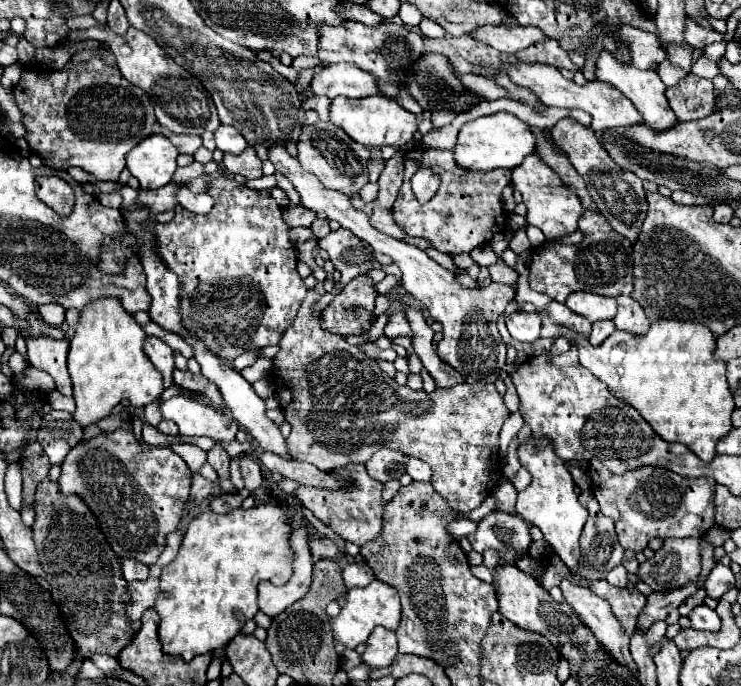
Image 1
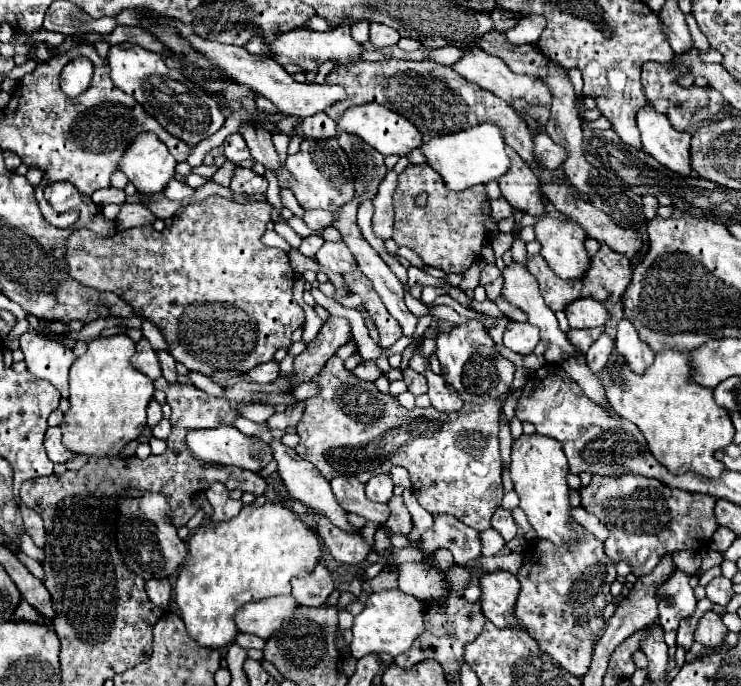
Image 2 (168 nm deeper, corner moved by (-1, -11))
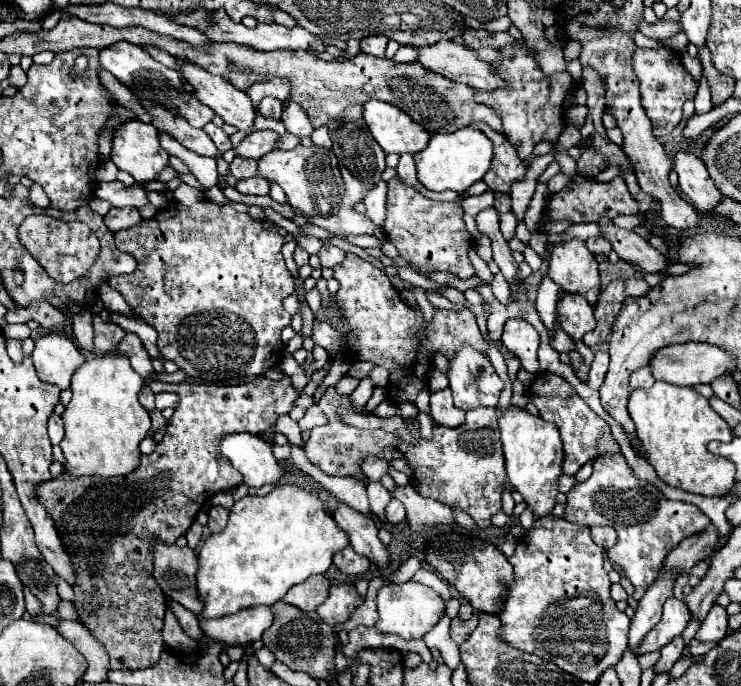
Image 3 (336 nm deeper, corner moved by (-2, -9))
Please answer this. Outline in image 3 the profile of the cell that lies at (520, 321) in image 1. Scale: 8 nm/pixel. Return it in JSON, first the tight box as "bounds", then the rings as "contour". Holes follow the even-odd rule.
{"bounds":[503,319,539,373],"contour":[[[507,319],[503,331],[503,345],[519,357],[521,367],[529,373],[539,373],[537,349],[539,349],[539,333],[527,319]]]}

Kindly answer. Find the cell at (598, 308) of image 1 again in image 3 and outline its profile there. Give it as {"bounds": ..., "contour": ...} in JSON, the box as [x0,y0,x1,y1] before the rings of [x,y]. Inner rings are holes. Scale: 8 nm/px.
{"bounds":[557,293,595,341],"contour":[[[565,293],[565,297],[557,303],[559,323],[567,331],[567,335],[577,341],[585,333],[595,329],[595,315],[589,301],[577,293]]]}

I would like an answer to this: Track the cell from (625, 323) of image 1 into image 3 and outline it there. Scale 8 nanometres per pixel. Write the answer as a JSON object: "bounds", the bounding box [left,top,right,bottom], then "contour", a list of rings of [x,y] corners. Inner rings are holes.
{"bounds":[631,367,655,387],"contour":[[[641,367],[635,373],[631,373],[631,387],[651,387],[655,383],[655,377],[651,373],[651,367]]]}

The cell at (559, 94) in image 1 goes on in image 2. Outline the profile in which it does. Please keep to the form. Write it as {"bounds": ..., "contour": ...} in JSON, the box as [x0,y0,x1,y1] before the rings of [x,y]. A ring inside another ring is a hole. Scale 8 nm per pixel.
{"bounds":[452,45,550,105],"contour":[[[474,45],[474,47],[468,47],[466,53],[464,53],[464,57],[458,59],[458,61],[452,65],[452,69],[454,69],[458,75],[462,75],[466,81],[480,85],[482,89],[494,93],[496,97],[504,99],[506,103],[512,103],[514,99],[524,99],[524,101],[528,101],[528,103],[532,103],[532,105],[550,105],[550,91],[548,91],[548,87],[542,83],[542,79],[534,79],[534,77],[530,77],[530,75],[516,75],[516,73],[512,73],[512,71],[502,63],[502,59],[498,59],[498,57],[494,57],[494,55],[490,55],[490,53],[484,53],[484,51],[482,51],[480,47],[476,47],[476,45]]]}

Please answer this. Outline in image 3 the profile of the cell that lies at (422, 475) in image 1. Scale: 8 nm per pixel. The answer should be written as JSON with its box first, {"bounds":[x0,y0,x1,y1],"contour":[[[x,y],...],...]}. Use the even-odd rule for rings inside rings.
{"bounds":[363,461,389,481],"contour":[[[369,461],[369,463],[363,463],[363,473],[365,473],[371,481],[379,481],[383,475],[389,473],[387,461]]]}

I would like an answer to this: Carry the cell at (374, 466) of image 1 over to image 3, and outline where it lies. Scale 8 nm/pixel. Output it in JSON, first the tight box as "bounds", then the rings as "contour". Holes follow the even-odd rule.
{"bounds":[367,481,391,519],"contour":[[[369,481],[367,483],[367,497],[369,497],[369,503],[371,503],[371,511],[379,519],[385,519],[383,513],[385,513],[387,503],[391,501],[391,493],[383,487],[383,483],[381,481]]]}

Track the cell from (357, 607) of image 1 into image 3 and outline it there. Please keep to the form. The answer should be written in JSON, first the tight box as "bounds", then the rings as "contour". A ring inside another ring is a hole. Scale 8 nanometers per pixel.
{"bounds":[375,581,445,641],"contour":[[[415,581],[389,583],[377,591],[375,601],[377,601],[377,611],[379,611],[379,621],[375,623],[375,629],[379,629],[381,633],[395,633],[403,637],[405,641],[423,639],[423,635],[429,633],[433,625],[439,621],[445,607],[441,597],[433,589]]]}

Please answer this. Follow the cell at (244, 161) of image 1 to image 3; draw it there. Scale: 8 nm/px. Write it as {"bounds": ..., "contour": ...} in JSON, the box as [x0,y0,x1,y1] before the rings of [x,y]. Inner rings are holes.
{"bounds":[235,177,269,195],"contour":[[[249,177],[249,179],[239,179],[237,181],[237,187],[235,187],[239,193],[245,193],[245,195],[267,195],[269,193],[269,183],[265,177]]]}

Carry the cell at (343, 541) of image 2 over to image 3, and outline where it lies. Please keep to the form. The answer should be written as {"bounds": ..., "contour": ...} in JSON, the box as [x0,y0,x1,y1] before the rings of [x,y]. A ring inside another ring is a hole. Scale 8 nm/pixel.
{"bounds":[333,545,369,575],"contour":[[[351,545],[337,551],[333,555],[333,563],[339,567],[339,571],[343,571],[347,575],[359,575],[359,573],[365,573],[369,569],[369,559],[355,553]]]}

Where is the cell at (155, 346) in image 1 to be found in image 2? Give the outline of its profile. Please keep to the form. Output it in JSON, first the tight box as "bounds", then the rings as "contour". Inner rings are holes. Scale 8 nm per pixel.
{"bounds":[132,339,162,381],"contour":[[[140,339],[136,343],[136,353],[132,357],[132,367],[138,369],[140,373],[144,373],[146,377],[150,377],[152,381],[162,375],[158,359],[156,359],[156,353],[154,353],[152,345],[146,339]]]}

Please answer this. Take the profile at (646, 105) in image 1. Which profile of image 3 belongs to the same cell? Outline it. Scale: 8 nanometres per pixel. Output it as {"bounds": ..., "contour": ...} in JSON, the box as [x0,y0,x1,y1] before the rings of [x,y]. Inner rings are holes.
{"bounds":[673,151,721,215],"contour":[[[677,151],[673,159],[673,171],[679,175],[679,187],[695,209],[703,215],[711,215],[711,209],[719,201],[721,193],[709,177],[701,159],[687,151]]]}

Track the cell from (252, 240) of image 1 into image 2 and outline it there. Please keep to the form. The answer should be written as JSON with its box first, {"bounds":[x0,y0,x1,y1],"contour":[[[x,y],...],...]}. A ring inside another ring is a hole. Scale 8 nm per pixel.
{"bounds":[66,195,304,385],"contour":[[[212,195],[198,205],[182,207],[182,211],[178,211],[178,215],[174,215],[172,225],[164,227],[162,231],[154,231],[152,225],[144,225],[144,227],[134,227],[134,229],[122,229],[120,233],[116,233],[112,237],[100,237],[100,235],[94,235],[90,229],[74,229],[70,233],[70,237],[66,239],[66,265],[68,265],[70,277],[76,279],[78,283],[94,287],[98,291],[112,291],[120,299],[130,303],[134,307],[134,311],[140,311],[146,319],[150,319],[162,331],[162,335],[168,343],[168,353],[178,363],[186,365],[190,371],[198,371],[198,373],[210,377],[218,385],[226,385],[230,379],[236,379],[236,377],[248,373],[256,365],[272,361],[274,353],[280,347],[288,349],[292,345],[292,333],[304,323],[304,311],[292,299],[292,285],[294,285],[296,275],[290,267],[288,255],[282,249],[270,249],[260,241],[270,219],[272,219],[272,205],[270,203],[244,203],[244,205],[240,205],[236,201],[228,201],[220,195]]]}

